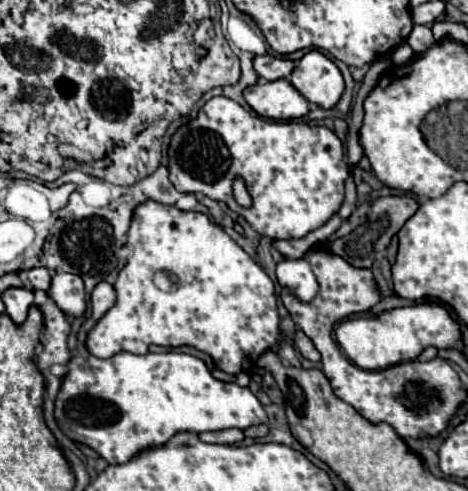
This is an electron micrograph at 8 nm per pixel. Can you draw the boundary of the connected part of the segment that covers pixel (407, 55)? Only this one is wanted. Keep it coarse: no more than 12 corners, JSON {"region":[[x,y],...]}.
{"region":[[408,44],[399,45],[392,55],[393,63],[405,65],[415,57]]}

